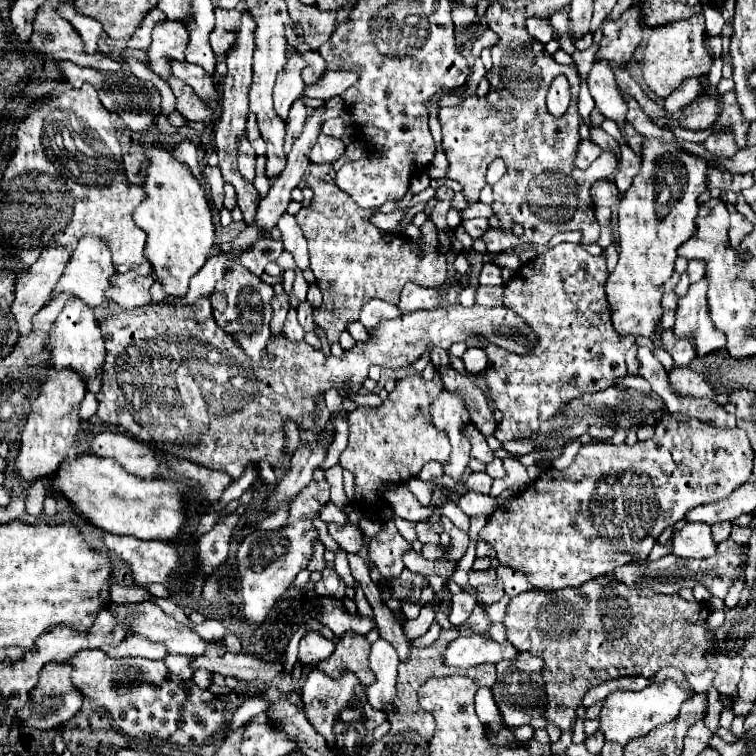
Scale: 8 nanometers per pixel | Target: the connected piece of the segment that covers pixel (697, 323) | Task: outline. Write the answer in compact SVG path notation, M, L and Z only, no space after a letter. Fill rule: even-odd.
M700 279L698 283L690 285L688 293L678 299L676 325L674 325L678 337L688 337L690 331L694 331L696 353L700 357L726 347L726 335L718 331L710 319L706 291L708 279Z

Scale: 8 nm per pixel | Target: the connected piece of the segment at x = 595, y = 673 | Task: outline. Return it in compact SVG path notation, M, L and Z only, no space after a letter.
M592 579L590 583L582 583L582 587L564 587L564 589L554 589L554 591L544 591L544 589L530 589L526 593L520 593L516 597L510 599L508 607L506 607L506 615L504 615L504 627L506 627L506 639L518 647L518 651L528 651L532 655L538 655L544 659L544 673L542 677L546 679L546 693L548 693L548 719L560 729L560 731L572 731L574 727L574 719L576 719L576 707L582 705L582 697L586 695L588 689L596 687L598 683L602 681L608 681L608 679L620 679L620 677L626 677L626 675L642 675L642 677L650 677L654 675L660 667L664 665L672 665L672 667L678 667L678 669L688 669L692 673L702 673L708 669L708 661L706 661L706 655L712 655L717 661L719 661L719 668L717 675L715 675L715 681L713 681L713 687L723 695L736 695L738 692L738 683L742 676L742 668L744 665L743 658L730 657L716 645L714 637L716 637L716 629L706 625L710 617L710 611L706 605L698 603L698 601L684 601L680 595L672 593L672 595L662 595L662 593L654 593L652 589L648 587L630 587L630 585L624 585L616 579Z

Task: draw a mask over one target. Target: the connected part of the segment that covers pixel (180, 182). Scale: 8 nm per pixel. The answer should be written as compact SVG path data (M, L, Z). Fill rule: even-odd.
M154 145L154 153L144 171L146 199L136 207L134 221L148 235L144 257L152 267L150 277L158 281L166 293L174 297L184 297L190 277L202 269L214 245L210 203L202 185L192 177L190 169L176 161L174 155L162 145Z

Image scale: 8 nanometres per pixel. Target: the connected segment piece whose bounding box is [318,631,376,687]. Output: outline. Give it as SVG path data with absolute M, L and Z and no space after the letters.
M346 631L340 637L340 641L336 643L334 655L320 661L318 667L322 667L322 671L326 671L328 675L334 675L334 677L342 675L344 669L350 669L368 687L368 685L372 685L376 681L376 675L370 669L368 657L370 657L370 641L366 639L366 635Z

